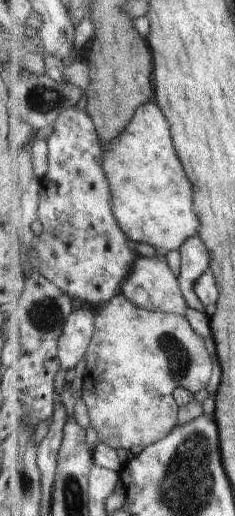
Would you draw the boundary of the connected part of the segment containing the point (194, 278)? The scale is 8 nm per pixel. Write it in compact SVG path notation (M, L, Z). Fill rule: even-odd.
M191 237L179 250L183 253L183 271L177 276L180 290L189 301L191 309L206 312L207 305L197 293L197 283L203 275L211 271L213 255L203 237Z

